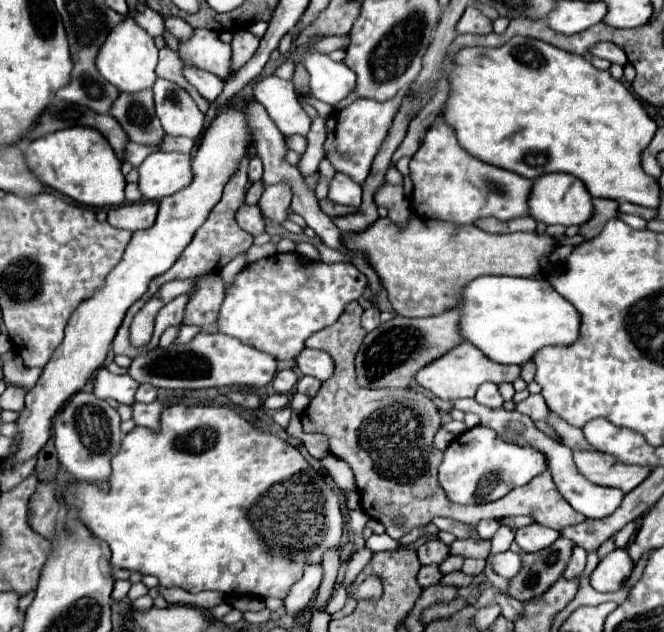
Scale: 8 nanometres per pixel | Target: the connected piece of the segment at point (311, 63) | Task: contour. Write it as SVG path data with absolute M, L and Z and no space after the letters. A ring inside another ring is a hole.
M310 54L304 60L310 74L310 92L314 98L336 106L356 90L356 74L340 62L330 60L326 54Z

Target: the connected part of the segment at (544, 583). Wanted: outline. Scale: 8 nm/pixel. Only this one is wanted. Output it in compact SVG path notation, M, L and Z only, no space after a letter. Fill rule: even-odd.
M558 538L546 550L538 554L524 554L522 552L522 570L516 578L510 580L508 590L504 594L528 602L530 598L542 596L554 582L560 580L562 572L566 570L570 556L574 550L574 542L568 538Z

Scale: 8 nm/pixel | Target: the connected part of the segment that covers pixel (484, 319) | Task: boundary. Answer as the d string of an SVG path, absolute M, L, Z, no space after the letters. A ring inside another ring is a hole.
M480 276L462 288L456 308L460 310L460 336L498 364L524 364L542 346L568 346L578 338L578 312L544 278Z

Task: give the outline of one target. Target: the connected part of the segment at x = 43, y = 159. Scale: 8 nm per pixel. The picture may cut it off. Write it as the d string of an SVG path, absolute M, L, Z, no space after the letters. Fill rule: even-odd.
M74 126L46 134L42 138L32 140L24 150L24 156L26 164L30 166L32 174L36 174L36 178L76 202L82 202L92 208L102 208L120 206L126 200L126 178L120 172L120 162L106 138L102 138L102 134L98 134L98 130L94 128Z

